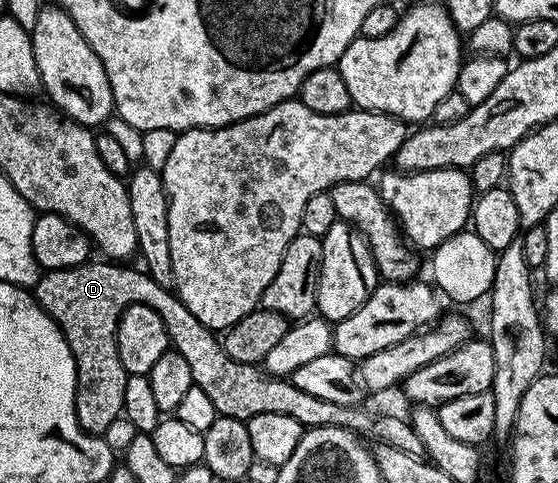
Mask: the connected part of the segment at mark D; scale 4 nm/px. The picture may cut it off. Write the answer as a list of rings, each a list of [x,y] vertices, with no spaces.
[[[87,259],[83,265],[73,265],[63,269],[47,269],[39,276],[38,281],[32,287],[38,306],[45,311],[60,327],[64,339],[74,356],[76,363],[76,419],[85,433],[95,435],[109,434],[109,429],[113,427],[114,420],[123,416],[124,407],[124,387],[128,376],[124,363],[120,363],[120,351],[118,350],[118,318],[121,317],[130,305],[147,305],[157,311],[157,314],[165,323],[165,330],[168,331],[171,348],[187,360],[188,367],[191,368],[194,385],[200,387],[207,393],[208,399],[216,407],[219,416],[236,418],[241,421],[249,421],[256,415],[275,412],[282,415],[290,415],[305,428],[316,426],[340,426],[350,432],[360,435],[370,433],[377,442],[396,447],[398,450],[406,451],[410,455],[417,457],[425,456],[424,447],[420,435],[416,434],[415,429],[407,420],[402,420],[396,415],[378,415],[362,409],[360,405],[342,405],[329,403],[327,400],[317,399],[316,396],[309,395],[306,391],[300,391],[287,378],[270,376],[259,366],[238,363],[231,356],[228,356],[222,347],[221,340],[217,334],[210,330],[194,315],[184,307],[184,303],[178,298],[177,292],[169,288],[160,286],[152,279],[149,274],[141,268],[133,269],[130,263],[115,263],[110,259]]]

